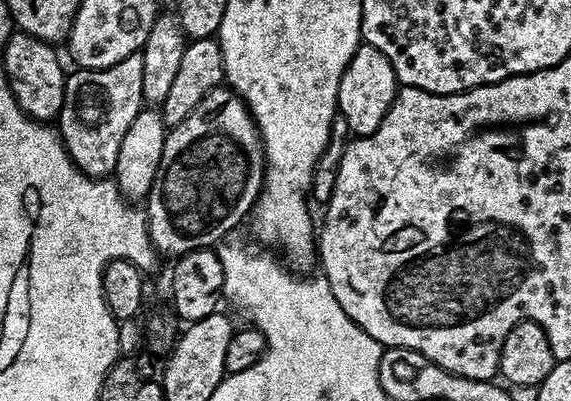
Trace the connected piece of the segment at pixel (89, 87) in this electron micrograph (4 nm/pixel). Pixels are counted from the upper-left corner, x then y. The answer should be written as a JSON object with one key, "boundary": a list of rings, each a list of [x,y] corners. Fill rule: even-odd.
{"boundary":[[[140,51],[109,68],[76,68],[67,73],[58,131],[72,163],[85,176],[108,178],[115,173],[122,138],[142,110],[143,98]]]}

